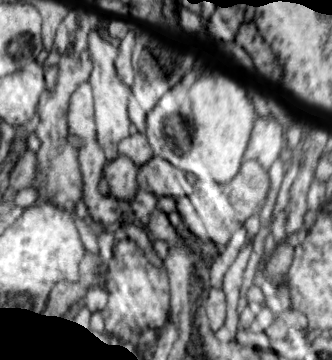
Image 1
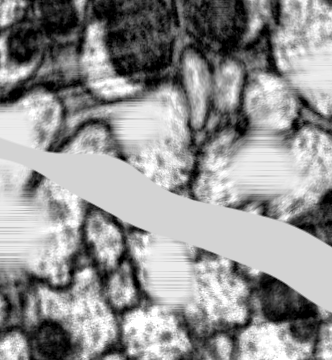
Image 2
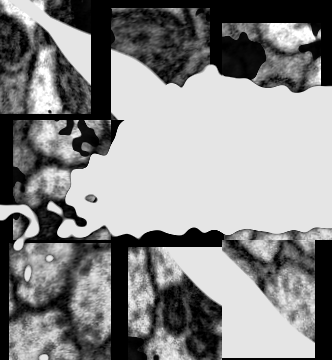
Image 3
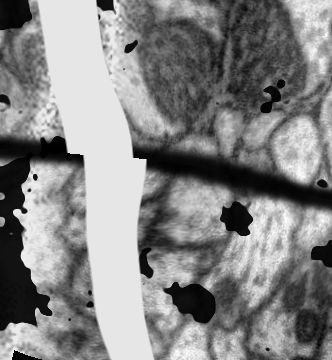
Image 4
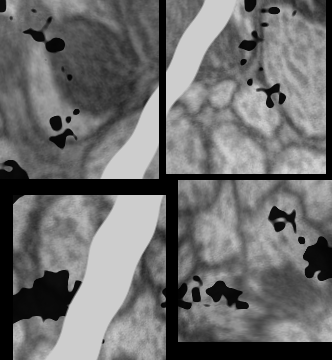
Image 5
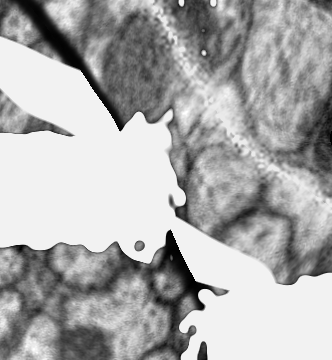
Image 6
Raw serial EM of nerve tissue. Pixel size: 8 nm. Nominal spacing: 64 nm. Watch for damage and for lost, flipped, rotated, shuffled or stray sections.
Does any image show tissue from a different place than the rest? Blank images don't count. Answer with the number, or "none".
1

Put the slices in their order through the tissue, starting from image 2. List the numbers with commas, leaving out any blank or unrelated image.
2, 3, 4, 5, 6

